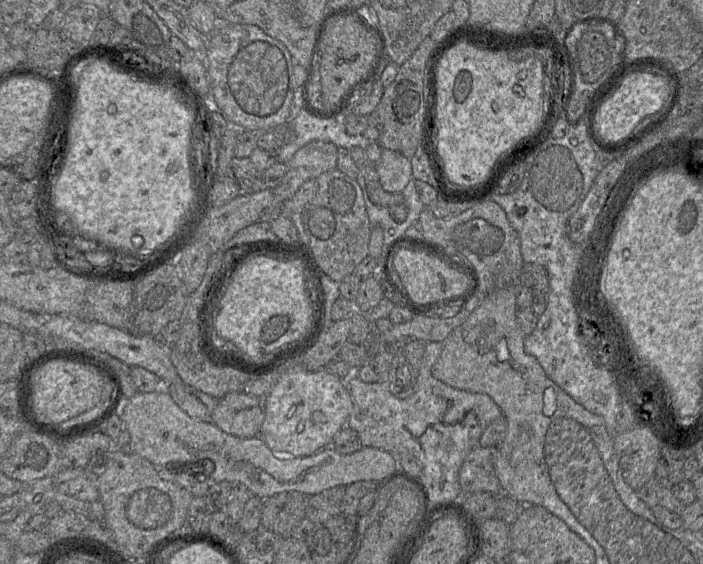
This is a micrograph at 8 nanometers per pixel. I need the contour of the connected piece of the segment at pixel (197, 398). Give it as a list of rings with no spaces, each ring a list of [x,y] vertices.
[[[183,381],[164,383],[163,388],[190,417],[200,421],[211,421],[211,415],[218,399],[185,384]]]

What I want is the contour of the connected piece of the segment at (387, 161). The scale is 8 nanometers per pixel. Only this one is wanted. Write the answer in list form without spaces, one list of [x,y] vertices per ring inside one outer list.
[[[382,148],[376,171],[385,191],[401,193],[412,179],[411,159],[398,151]]]

